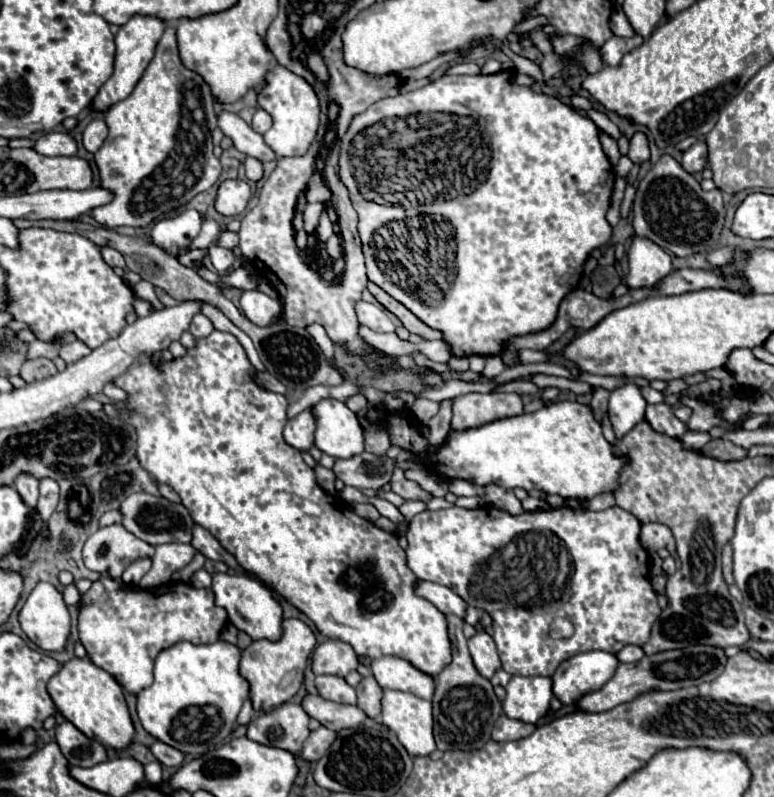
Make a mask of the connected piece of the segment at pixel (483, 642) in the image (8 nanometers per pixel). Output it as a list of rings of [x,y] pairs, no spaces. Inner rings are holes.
[[[478,628],[478,632],[468,640],[468,648],[472,652],[472,660],[474,660],[476,670],[484,678],[492,678],[494,672],[500,668],[498,650],[496,650],[492,636],[486,630]]]

